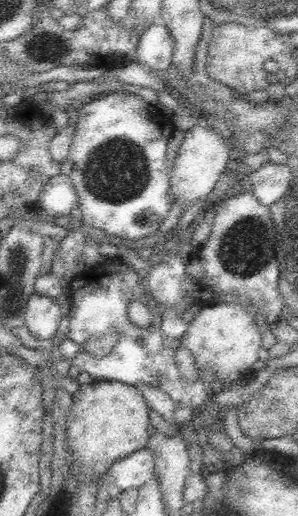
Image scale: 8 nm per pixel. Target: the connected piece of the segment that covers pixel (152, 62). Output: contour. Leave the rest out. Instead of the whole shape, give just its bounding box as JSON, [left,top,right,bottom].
[136,22,174,71]

